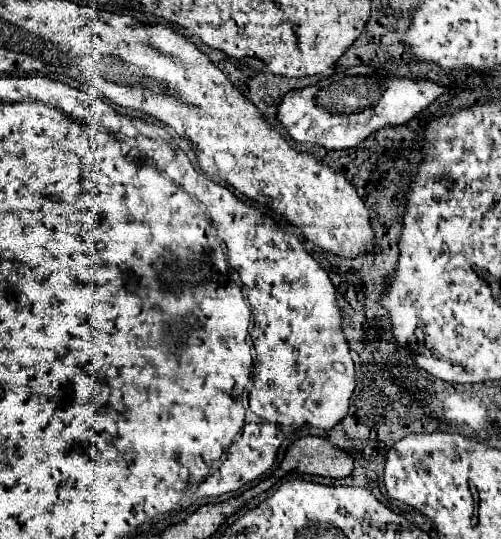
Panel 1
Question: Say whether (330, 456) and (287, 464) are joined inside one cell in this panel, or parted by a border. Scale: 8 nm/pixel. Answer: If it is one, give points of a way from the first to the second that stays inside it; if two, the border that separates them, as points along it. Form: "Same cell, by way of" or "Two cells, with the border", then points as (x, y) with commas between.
Same cell, by way of (308, 451)

